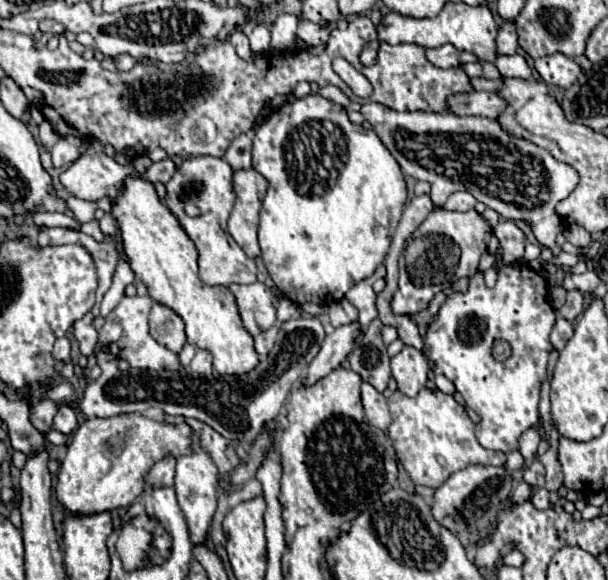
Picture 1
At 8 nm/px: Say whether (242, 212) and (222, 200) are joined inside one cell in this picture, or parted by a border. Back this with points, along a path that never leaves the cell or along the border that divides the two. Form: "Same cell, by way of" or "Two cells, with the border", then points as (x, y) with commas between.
Two cells, with the border (234, 170), (232, 186), (236, 195), (236, 201), (228, 220), (228, 234), (231, 234), (237, 245), (249, 257), (254, 258)

